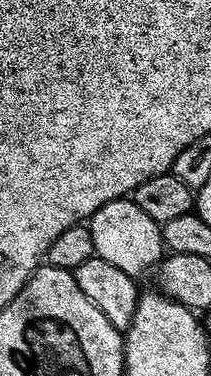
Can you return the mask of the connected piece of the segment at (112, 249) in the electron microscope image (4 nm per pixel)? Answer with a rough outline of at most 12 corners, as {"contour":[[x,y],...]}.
{"contour":[[130,197],[97,208],[97,257],[142,279],[164,257],[160,223]]}

